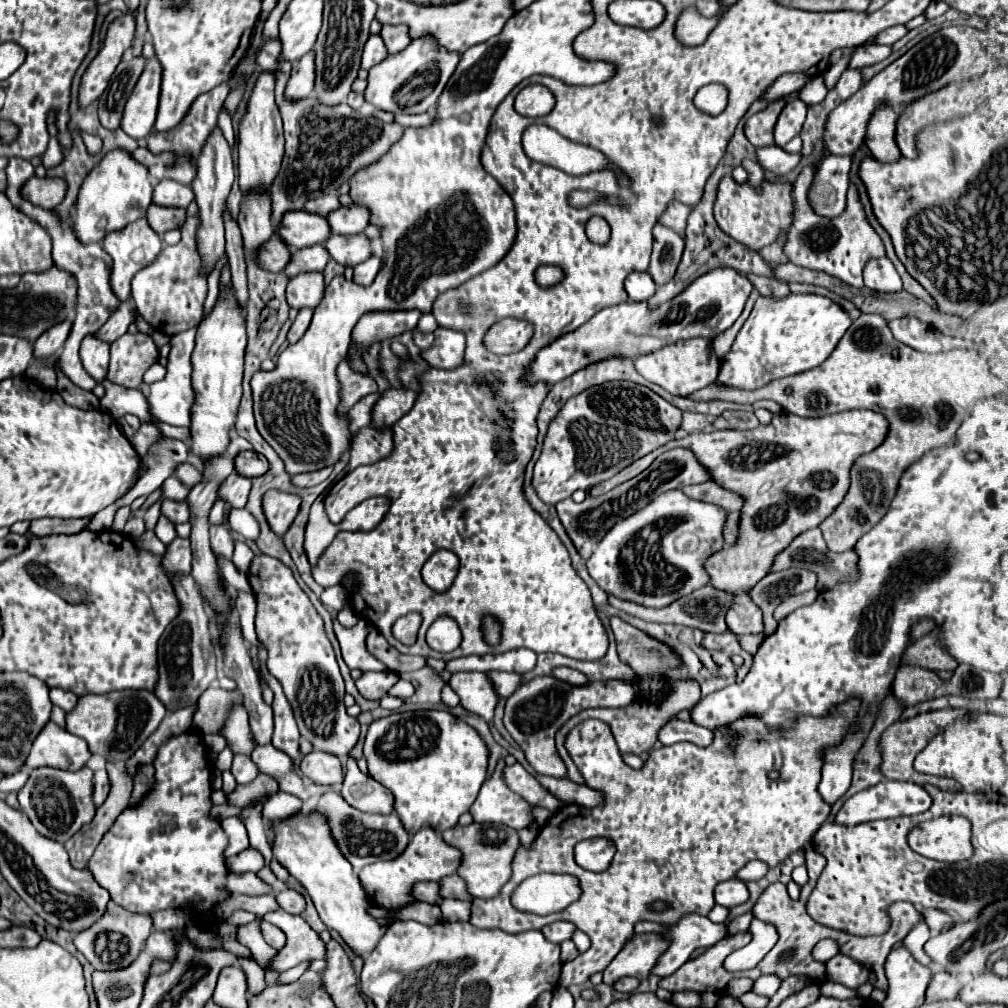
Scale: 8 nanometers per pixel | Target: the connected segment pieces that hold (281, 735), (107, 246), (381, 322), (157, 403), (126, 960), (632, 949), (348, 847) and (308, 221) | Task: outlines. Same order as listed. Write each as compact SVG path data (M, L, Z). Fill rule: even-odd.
M259 658L259 674L263 676L263 680L267 682L267 686L273 690L275 700L273 700L273 712L275 712L275 732L273 732L273 746L283 750L285 754L289 754L295 762L295 766L299 766L299 730L293 718L293 710L287 702L287 698L283 696L283 688L279 684L279 680L275 680L265 666L265 660Z
M145 218L135 220L135 224L127 224L127 228L121 228L119 232L111 232L111 236L107 236L107 240L103 240L103 250L113 258L109 284L119 300L131 298L131 278L135 276L137 270L151 264L157 258L157 254L161 252L161 248L163 248L161 238L149 228Z
M407 310L407 312L367 312L359 320L353 330L353 340L361 344L361 348L369 346L371 342L379 342L401 332L411 332L417 326L421 312Z
M189 328L187 332L179 332L171 336L171 352L169 352L169 366L167 376L161 382L153 382L149 386L147 402L149 414L161 422L171 426L187 426L191 420L191 406L193 406L193 390L191 390L191 352L195 346L195 332L197 328Z
M109 902L107 914L95 926L91 926L87 932L75 934L75 948L91 962L91 966L95 970L111 972L111 970L127 968L139 956L139 952L143 950L151 930L153 930L151 916L131 914L131 912L123 910L121 906Z
M657 934L635 936L623 946L623 950L603 970L603 982L611 986L615 980L623 976L633 976L639 980L649 978L649 972L655 966L655 960L665 948L667 948L667 942Z
M327 792L319 798L317 812L327 820L327 826L331 830L331 836L333 836L337 848L343 852L343 856L347 856L347 860L351 862L355 872L359 872L363 866L373 864L377 860L397 858L409 842L409 834L405 832L405 828L399 822L395 812L391 812L387 816L383 816L383 814L365 814L365 812L359 812L359 810L351 808L335 792Z
M305 210L287 212L279 224L279 238L291 248L305 248L323 244L329 236L329 224L323 216Z

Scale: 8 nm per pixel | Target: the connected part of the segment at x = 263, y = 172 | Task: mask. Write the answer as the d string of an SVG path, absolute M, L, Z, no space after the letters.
M261 72L255 88L249 96L247 110L239 122L239 186L243 194L249 190L267 190L273 182L273 178L279 172L281 158L283 158L283 126L281 126L281 114L275 104L275 72Z

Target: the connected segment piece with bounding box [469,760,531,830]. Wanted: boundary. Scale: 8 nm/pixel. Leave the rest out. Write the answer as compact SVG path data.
M500 760L498 763L495 774L487 780L489 786L483 784L469 812L473 814L475 822L499 822L515 830L527 828L527 824L531 822L531 816L529 816L531 806L505 786L501 778L505 762Z

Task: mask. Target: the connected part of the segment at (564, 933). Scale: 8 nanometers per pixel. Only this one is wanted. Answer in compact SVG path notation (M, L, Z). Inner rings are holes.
M553 922L553 924L547 924L541 928L541 934L549 940L549 942L563 942L563 940L569 940L573 936L573 930L575 926L571 922Z

